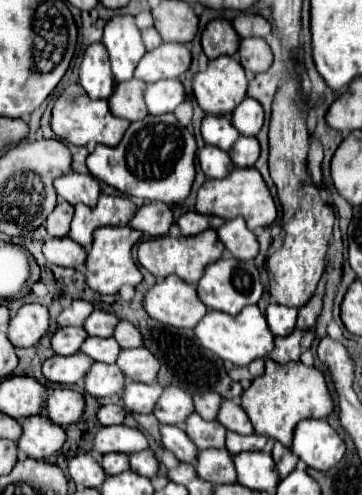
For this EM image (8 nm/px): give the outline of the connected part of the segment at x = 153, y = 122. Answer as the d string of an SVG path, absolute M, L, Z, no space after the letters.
M164 113L158 117L148 115L142 121L130 123L116 147L96 145L96 149L88 155L86 165L96 179L130 197L162 203L182 203L188 197L196 177L194 155L194 135L178 123L174 113Z

